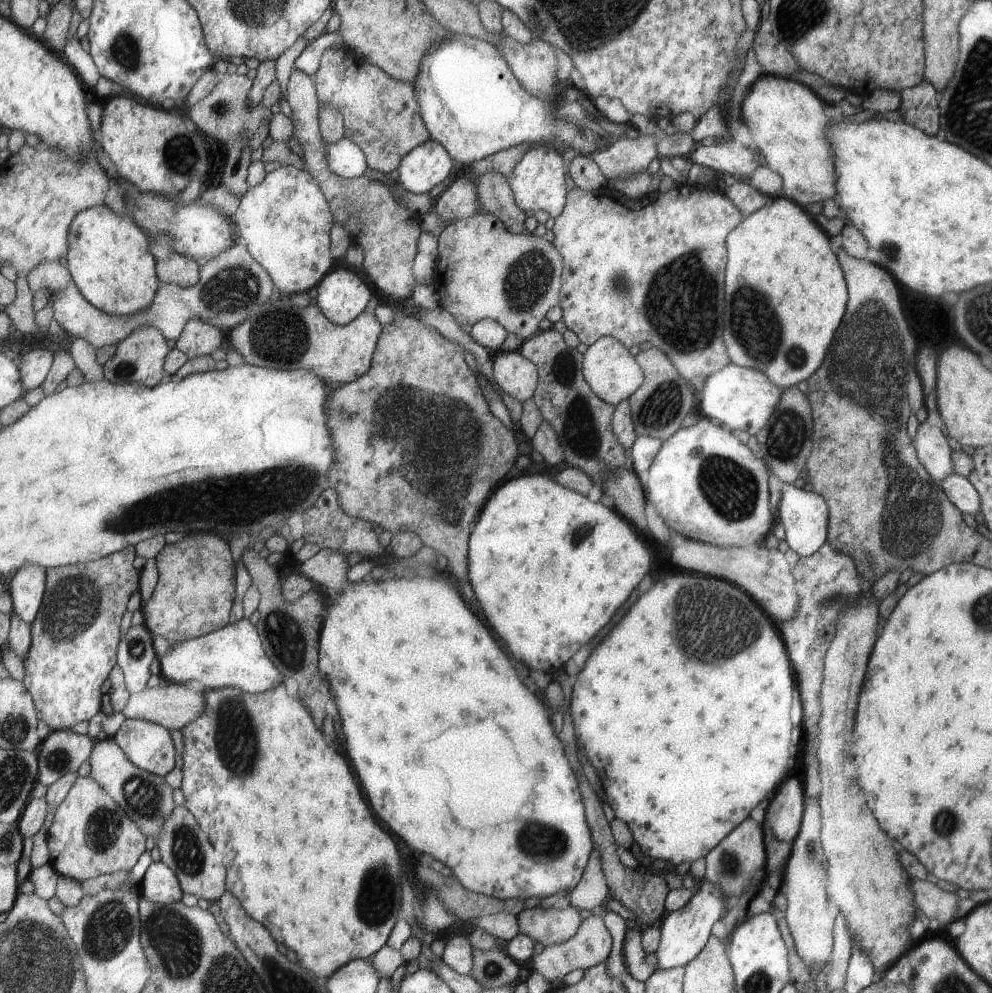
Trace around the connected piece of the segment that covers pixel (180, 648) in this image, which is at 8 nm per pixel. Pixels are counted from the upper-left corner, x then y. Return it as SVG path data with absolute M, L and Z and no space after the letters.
M249 618L200 637L173 643L171 652L159 661L161 673L175 683L198 680L206 690L234 686L248 693L262 693L281 684L283 677L278 665L267 654L258 628Z

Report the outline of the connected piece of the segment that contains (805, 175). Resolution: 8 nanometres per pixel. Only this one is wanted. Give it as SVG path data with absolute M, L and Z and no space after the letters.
M760 74L746 91L740 109L740 116L747 123L752 138L751 146L761 156L763 164L782 178L782 196L808 208L813 202L834 198L836 191L837 173L834 171L834 157L826 137L826 128L831 123L835 124L847 119L855 122L874 120L876 115L873 110L862 109L846 118L827 118L821 110L821 100L807 88L807 85L801 86L800 82L793 82L793 78L763 74Z

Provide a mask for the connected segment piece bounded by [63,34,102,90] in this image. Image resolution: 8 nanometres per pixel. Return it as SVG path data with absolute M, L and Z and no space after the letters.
M71 35L66 47L63 50L66 62L74 66L87 88L95 89L96 84L101 80L102 74L93 58L93 55L81 46L81 40L77 35Z

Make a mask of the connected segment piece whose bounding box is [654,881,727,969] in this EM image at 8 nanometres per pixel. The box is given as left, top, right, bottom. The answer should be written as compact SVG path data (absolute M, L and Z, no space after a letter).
M703 881L699 891L691 895L685 906L660 918L659 926L657 926L661 934L660 942L654 952L657 958L657 969L684 967L691 959L694 959L706 946L710 936L709 930L723 912L727 912L724 894L717 885Z

